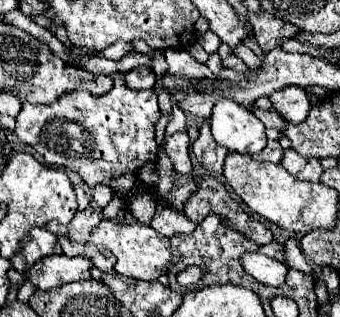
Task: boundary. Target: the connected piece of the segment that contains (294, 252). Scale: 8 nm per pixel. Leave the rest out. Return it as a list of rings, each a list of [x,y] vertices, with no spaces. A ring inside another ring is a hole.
[[[295,234],[294,237],[287,239],[283,244],[287,265],[305,274],[314,275],[314,270],[306,261],[303,253],[297,245],[295,237],[300,237],[300,234]]]

